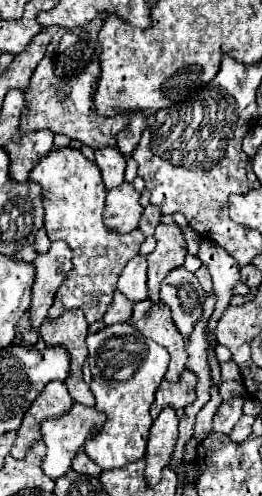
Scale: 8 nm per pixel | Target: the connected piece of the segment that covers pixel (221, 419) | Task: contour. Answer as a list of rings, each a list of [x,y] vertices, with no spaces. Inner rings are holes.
[[[233,398],[223,402],[213,416],[213,432],[229,434],[237,424],[237,420],[243,416],[243,404],[245,404],[245,398]]]

